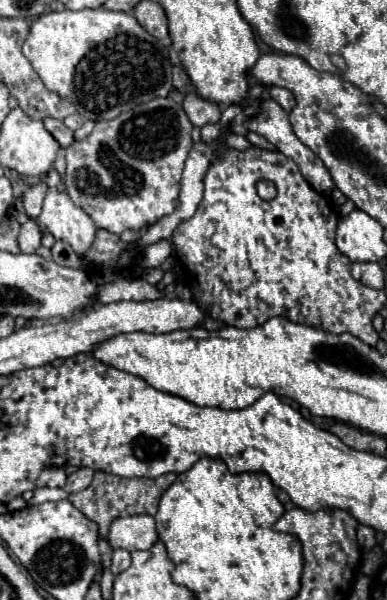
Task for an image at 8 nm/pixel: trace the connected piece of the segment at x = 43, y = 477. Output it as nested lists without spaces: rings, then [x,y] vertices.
[[[44,467],[36,479],[36,487],[64,487],[66,471],[62,467]]]

